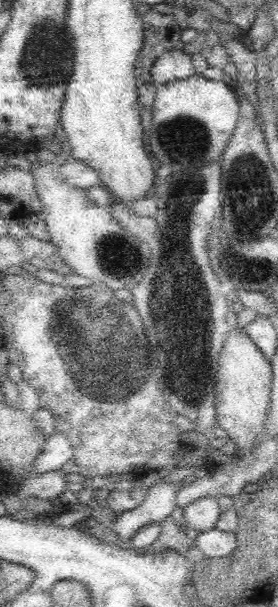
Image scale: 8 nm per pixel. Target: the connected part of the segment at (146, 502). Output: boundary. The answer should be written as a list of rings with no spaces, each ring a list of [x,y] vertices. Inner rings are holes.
[[[158,481],[148,488],[146,498],[136,508],[121,513],[112,511],[116,515],[112,522],[112,532],[117,533],[118,538],[124,542],[130,542],[142,527],[168,518],[176,509],[176,494],[181,485],[176,481]]]

